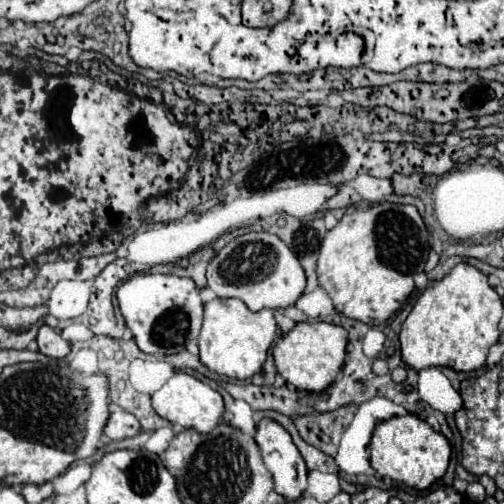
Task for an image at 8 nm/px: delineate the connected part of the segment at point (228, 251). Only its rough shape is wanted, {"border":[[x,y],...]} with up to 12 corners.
{"border":[[245,233],[207,267],[217,297],[251,311],[305,293],[305,271],[271,233]]}

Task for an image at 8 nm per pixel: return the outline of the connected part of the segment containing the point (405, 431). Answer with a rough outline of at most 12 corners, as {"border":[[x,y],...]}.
{"border":[[411,413],[373,431],[371,467],[418,492],[445,475],[449,441]]}

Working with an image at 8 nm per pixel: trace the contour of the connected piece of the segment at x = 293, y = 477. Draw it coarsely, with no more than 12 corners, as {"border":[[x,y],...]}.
{"border":[[257,423],[255,441],[275,491],[287,501],[307,489],[307,467],[285,427]]}

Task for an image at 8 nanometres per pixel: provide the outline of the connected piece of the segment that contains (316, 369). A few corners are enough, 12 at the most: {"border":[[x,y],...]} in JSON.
{"border":[[297,323],[273,347],[279,375],[317,393],[333,383],[347,331]]}

